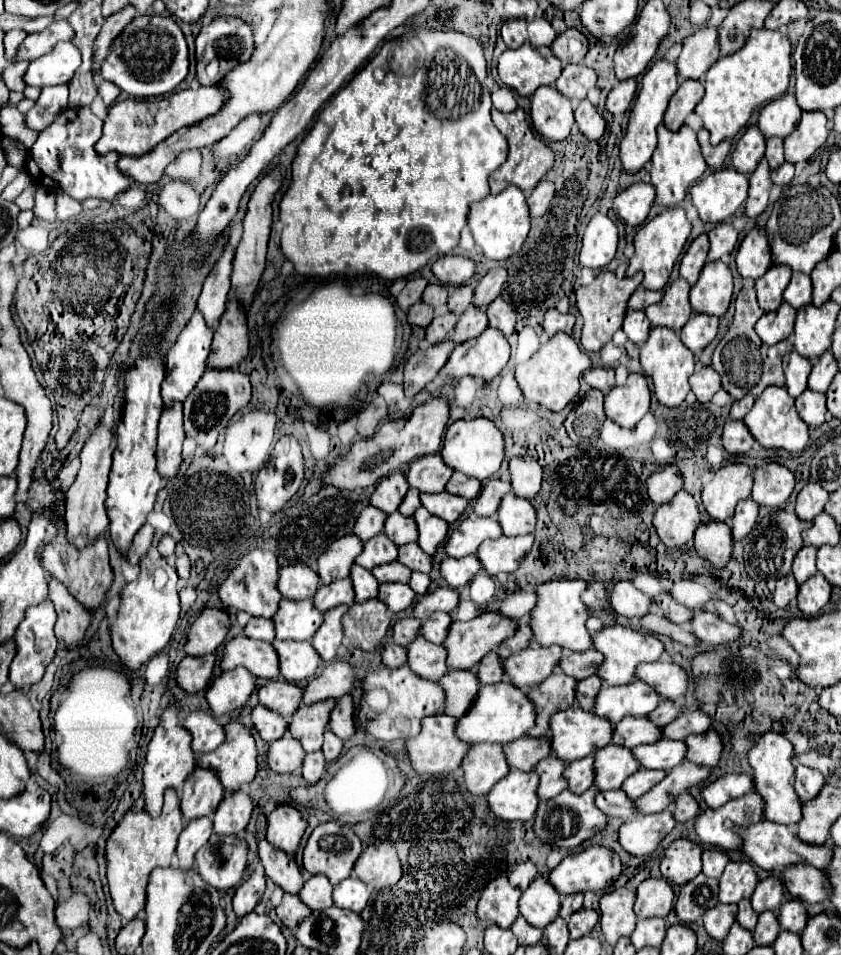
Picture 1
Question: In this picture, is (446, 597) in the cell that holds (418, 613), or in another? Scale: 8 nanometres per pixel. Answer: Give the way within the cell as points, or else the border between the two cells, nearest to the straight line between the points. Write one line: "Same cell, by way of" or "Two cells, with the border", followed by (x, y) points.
Same cell, by way of (435, 597)

